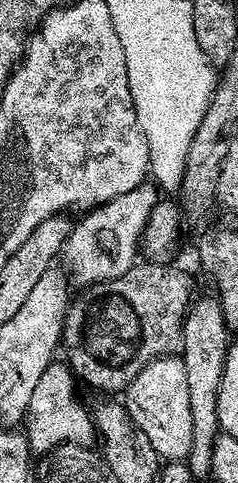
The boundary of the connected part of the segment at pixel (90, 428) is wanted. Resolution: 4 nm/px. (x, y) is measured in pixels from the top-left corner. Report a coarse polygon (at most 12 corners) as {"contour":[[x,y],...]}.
{"contour":[[65,364],[49,365],[25,410],[33,452],[89,446],[93,415]]}

